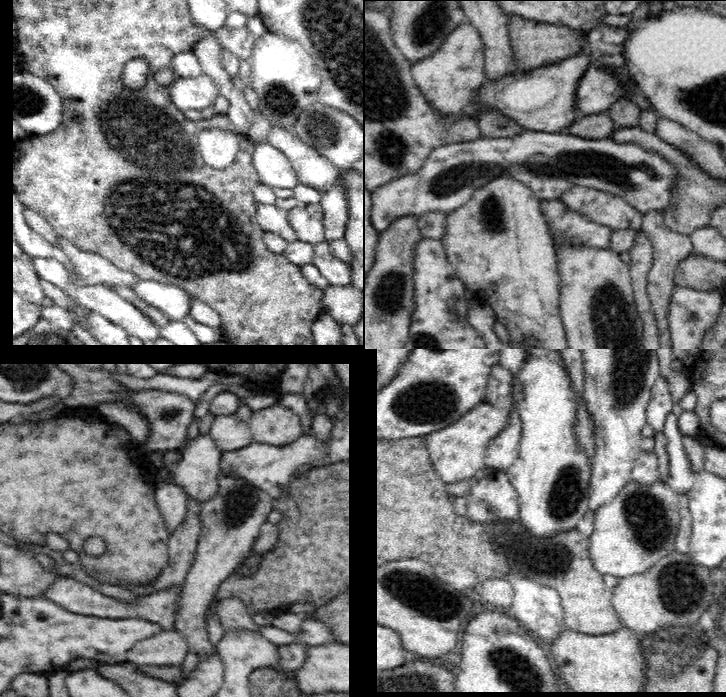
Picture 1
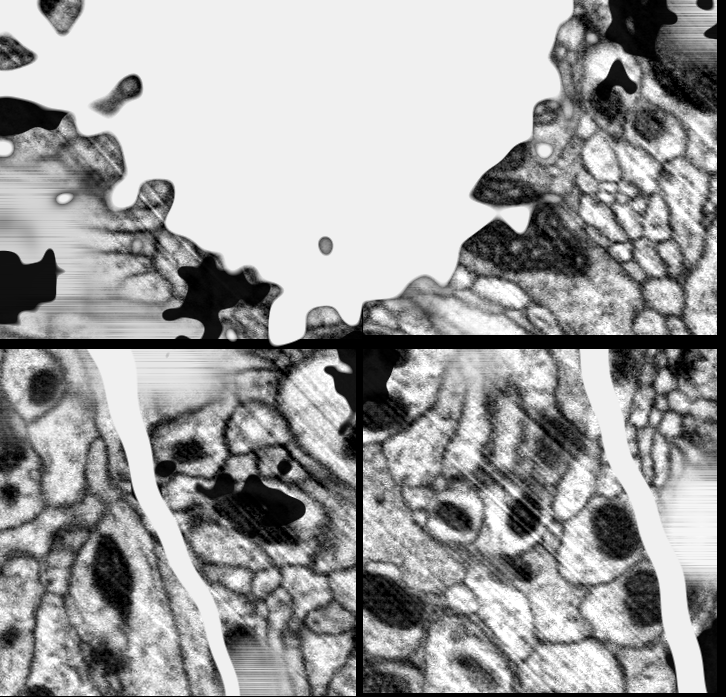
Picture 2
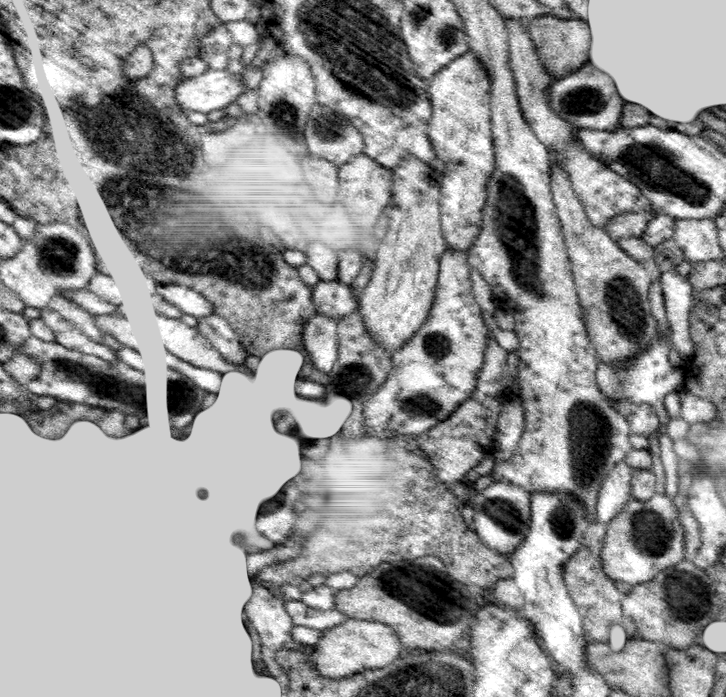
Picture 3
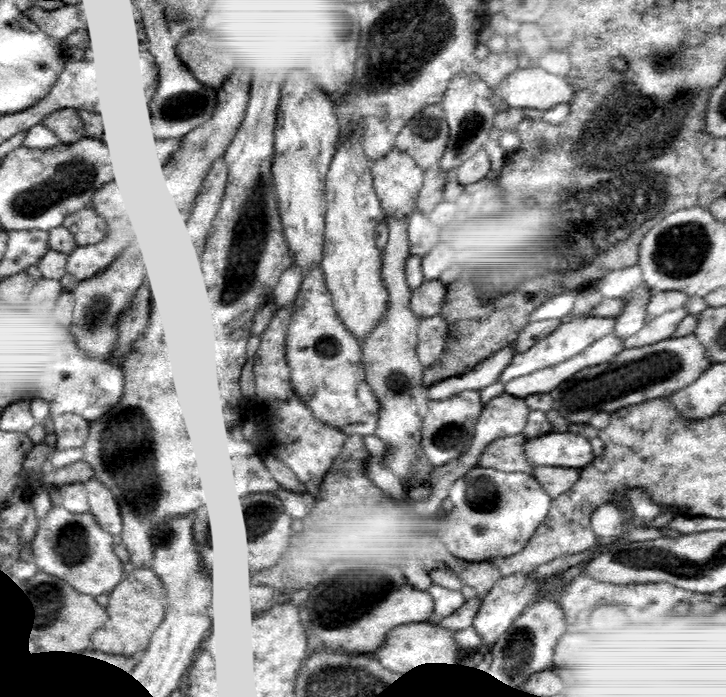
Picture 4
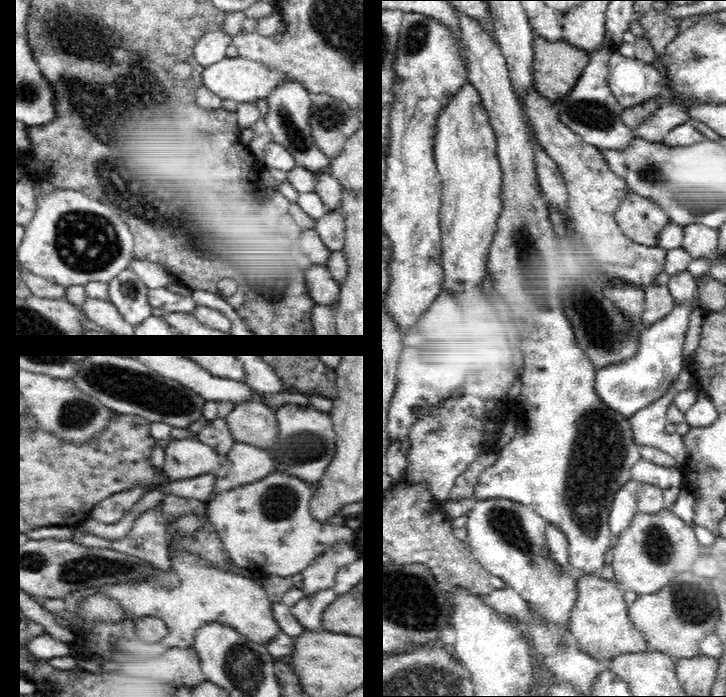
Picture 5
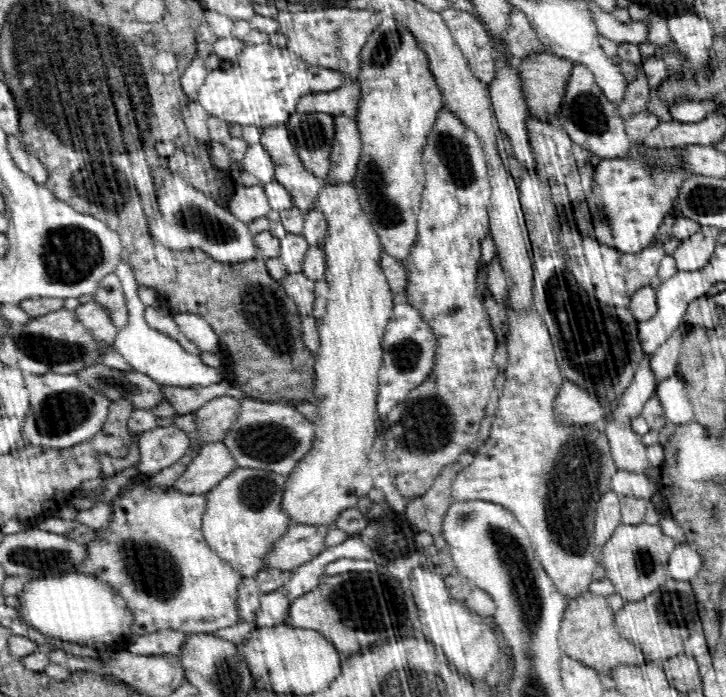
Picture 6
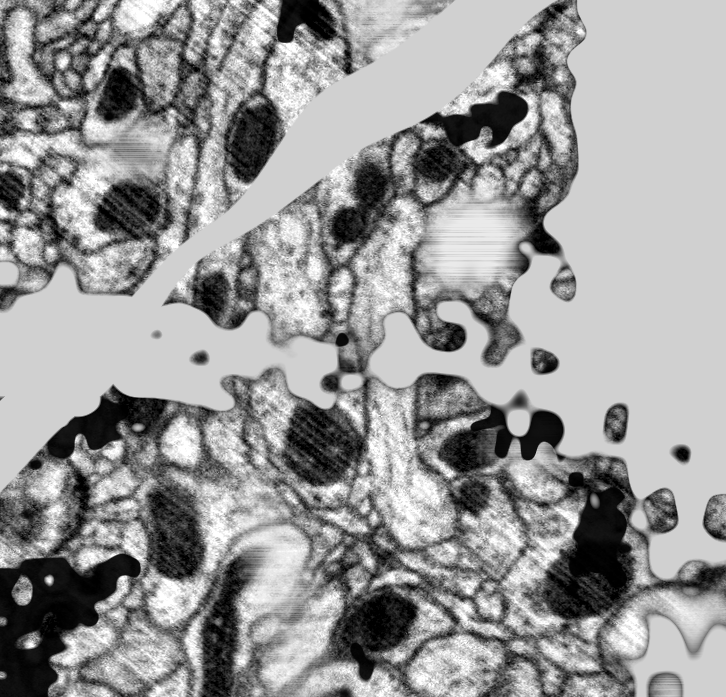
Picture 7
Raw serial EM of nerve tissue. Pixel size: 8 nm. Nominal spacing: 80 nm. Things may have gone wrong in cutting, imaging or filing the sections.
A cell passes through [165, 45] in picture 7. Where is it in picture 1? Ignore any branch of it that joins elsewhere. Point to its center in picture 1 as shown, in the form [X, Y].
[535, 45]

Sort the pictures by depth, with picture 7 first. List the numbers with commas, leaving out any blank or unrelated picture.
7, 6, 5, 4, 3, 2, 1

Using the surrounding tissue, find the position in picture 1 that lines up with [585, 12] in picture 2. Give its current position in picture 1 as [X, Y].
[259, 17]

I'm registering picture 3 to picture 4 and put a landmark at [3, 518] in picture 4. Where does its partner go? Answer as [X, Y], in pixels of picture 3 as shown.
[715, 511]

